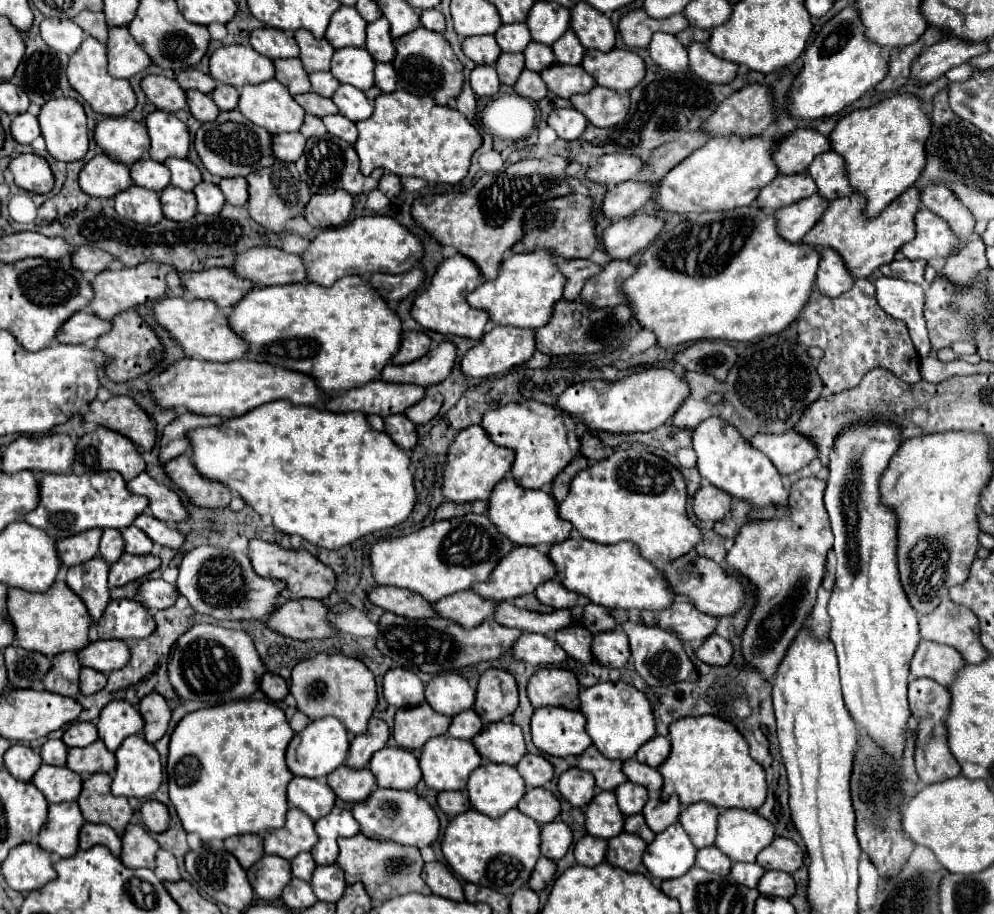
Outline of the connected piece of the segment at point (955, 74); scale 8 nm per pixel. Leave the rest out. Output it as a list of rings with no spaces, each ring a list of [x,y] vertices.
[[[964,63],[964,65],[960,65],[960,67],[956,67],[956,69],[950,69],[948,73],[946,73],[946,77],[948,77],[948,81],[964,81],[964,79],[968,79],[968,75],[972,75],[976,69],[974,67],[970,67],[968,63]]]

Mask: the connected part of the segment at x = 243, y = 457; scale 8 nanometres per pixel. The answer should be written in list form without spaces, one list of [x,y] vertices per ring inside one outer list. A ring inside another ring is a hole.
[[[272,401],[272,403],[264,403],[256,409],[252,409],[250,413],[246,413],[242,417],[226,419],[220,427],[194,429],[192,433],[188,433],[188,437],[190,437],[190,443],[192,443],[192,461],[204,477],[222,481],[224,485],[228,485],[228,489],[232,493],[240,495],[248,505],[252,505],[254,511],[270,515],[276,529],[280,529],[288,535],[296,533],[296,535],[304,537],[308,543],[324,547],[324,549],[340,549],[340,547],[360,539],[366,533],[394,527],[394,525],[402,523],[414,511],[414,505],[416,505],[416,485],[414,485],[414,475],[410,471],[410,457],[392,441],[392,437],[388,437],[388,433],[372,429],[364,413],[356,413],[356,411],[352,411],[352,413],[334,413],[334,411],[316,409],[316,407],[292,405],[290,401]]]

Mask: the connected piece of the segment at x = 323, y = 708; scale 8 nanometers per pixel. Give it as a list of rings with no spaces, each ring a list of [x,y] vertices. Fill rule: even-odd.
[[[320,653],[312,659],[300,661],[292,669],[290,679],[290,695],[296,699],[298,709],[308,715],[312,721],[322,717],[336,717],[352,735],[366,733],[368,719],[378,703],[374,675],[360,659],[344,657],[344,655],[328,655]]]

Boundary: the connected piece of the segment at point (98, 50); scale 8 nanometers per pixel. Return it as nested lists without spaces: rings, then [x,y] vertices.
[[[86,37],[82,41],[80,49],[70,55],[68,81],[70,81],[72,89],[76,89],[84,97],[84,101],[100,115],[122,117],[128,111],[132,111],[136,105],[136,95],[134,95],[130,83],[126,79],[116,79],[116,77],[108,75],[108,71],[106,71],[106,45],[98,43],[92,37]]]

